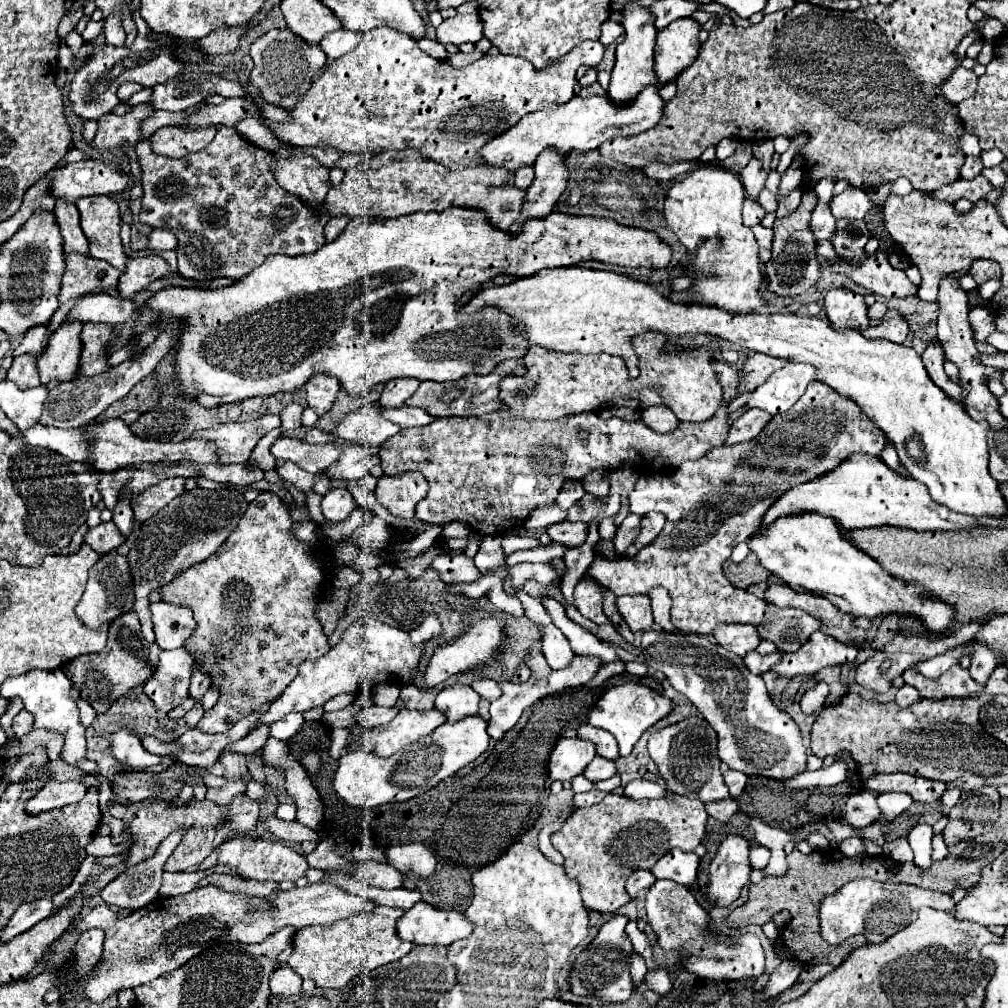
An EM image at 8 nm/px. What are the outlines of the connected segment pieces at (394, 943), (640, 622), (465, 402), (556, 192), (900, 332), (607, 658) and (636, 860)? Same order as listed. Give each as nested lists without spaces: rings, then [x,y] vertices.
[[[375,906],[371,912],[355,912],[335,924],[301,928],[295,934],[293,954],[287,964],[301,978],[311,978],[321,988],[343,988],[353,976],[371,972],[411,952],[413,944],[397,936],[395,922],[399,916],[403,916],[403,910],[397,906]]]
[[[623,596],[617,598],[617,608],[633,632],[645,632],[653,626],[649,596]]]
[[[511,358],[511,360],[497,364],[495,370],[491,374],[485,374],[485,376],[471,374],[471,376],[463,376],[455,382],[421,382],[417,392],[407,400],[407,404],[419,406],[419,408],[431,412],[437,418],[441,418],[441,416],[481,416],[481,414],[489,414],[489,412],[495,412],[503,406],[503,402],[499,400],[499,384],[505,378],[525,376],[525,374],[527,374],[525,360],[523,358]]]
[[[547,152],[539,154],[539,160],[535,162],[535,182],[527,188],[527,202],[521,210],[521,216],[511,224],[511,232],[519,232],[523,222],[527,218],[541,218],[547,216],[553,206],[559,202],[563,190],[569,182],[569,168],[567,160],[559,156],[559,152]]]
[[[903,318],[885,320],[885,322],[877,324],[877,326],[863,328],[861,334],[867,336],[867,338],[881,338],[881,340],[889,340],[889,342],[903,344],[905,338],[907,338],[907,334],[909,334],[909,324],[907,324],[907,320],[903,320]]]
[[[543,596],[541,598],[541,604],[547,610],[547,614],[551,616],[553,624],[567,636],[567,640],[571,642],[571,648],[573,648],[575,654],[579,654],[579,656],[583,656],[583,654],[597,656],[601,660],[601,666],[619,660],[619,656],[617,656],[617,652],[613,650],[611,644],[599,640],[595,634],[591,634],[589,630],[585,630],[579,624],[575,624],[563,612],[563,606],[553,596]]]
[[[669,792],[667,798],[659,800],[633,800],[627,796],[607,794],[605,800],[599,804],[593,804],[589,808],[579,808],[575,814],[565,822],[565,826],[551,834],[551,844],[555,850],[559,850],[565,858],[565,868],[571,878],[575,878],[581,886],[581,896],[587,910],[595,910],[601,914],[613,914],[617,908],[627,904],[631,896],[627,896],[625,882],[631,872],[637,868],[651,868],[655,862],[665,856],[671,848],[681,848],[683,852],[693,852],[695,846],[705,836],[705,822],[707,822],[707,810],[701,800],[691,800],[679,794]]]

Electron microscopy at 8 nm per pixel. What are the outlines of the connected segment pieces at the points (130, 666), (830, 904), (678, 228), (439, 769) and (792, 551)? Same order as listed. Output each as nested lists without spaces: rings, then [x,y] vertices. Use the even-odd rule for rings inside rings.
[[[127,612],[111,622],[109,640],[103,652],[77,656],[63,668],[63,672],[73,682],[73,686],[77,686],[81,698],[89,702],[97,714],[105,714],[119,696],[151,678],[151,672],[155,672],[155,664],[159,662],[159,652],[161,648],[157,644],[151,644],[143,638],[135,612]]]
[[[871,878],[853,880],[821,900],[821,908],[819,908],[821,936],[829,944],[841,944],[849,936],[865,934],[871,944],[879,944],[889,936],[893,936],[895,932],[909,926],[917,918],[917,910],[921,906],[949,910],[949,912],[955,908],[951,896],[943,892],[931,892],[927,888],[909,886],[909,884],[883,884]]]
[[[697,168],[681,182],[673,184],[663,216],[667,226],[677,234],[685,246],[685,274],[693,280],[691,292],[697,302],[723,308],[735,314],[753,314],[769,302],[761,296],[763,270],[759,260],[759,244],[753,230],[741,220],[741,206],[745,200],[743,184],[735,172],[725,168]]]
[[[465,716],[455,724],[441,724],[439,728],[435,728],[435,732],[427,734],[425,738],[417,740],[415,744],[399,750],[395,756],[389,758],[381,758],[373,752],[363,750],[347,752],[339,758],[339,768],[335,772],[333,786],[335,792],[351,806],[375,808],[389,802],[403,802],[431,790],[441,780],[453,776],[463,766],[473,762],[479,754],[483,754],[487,746],[487,722],[481,716]]]
[[[819,514],[781,516],[775,524],[757,530],[747,546],[757,554],[761,566],[781,578],[797,592],[813,592],[831,600],[841,612],[853,616],[883,616],[891,612],[915,614],[929,632],[945,634],[953,622],[953,610],[941,600],[929,598],[923,586],[903,582],[883,570],[871,556],[847,542],[835,520]]]

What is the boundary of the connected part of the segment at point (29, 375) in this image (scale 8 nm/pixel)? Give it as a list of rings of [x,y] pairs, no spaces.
[[[17,356],[13,360],[13,366],[7,370],[7,380],[15,382],[21,390],[29,390],[39,386],[39,374],[37,374],[37,366],[35,366],[35,356]]]

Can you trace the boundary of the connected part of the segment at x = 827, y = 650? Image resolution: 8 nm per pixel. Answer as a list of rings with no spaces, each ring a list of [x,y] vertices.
[[[817,630],[811,634],[811,640],[807,640],[807,644],[803,644],[799,650],[779,652],[783,660],[779,660],[779,664],[771,668],[771,672],[787,678],[809,676],[825,666],[851,664],[855,662],[857,652],[859,650],[855,646],[845,646],[835,638],[831,638],[829,634]]]

